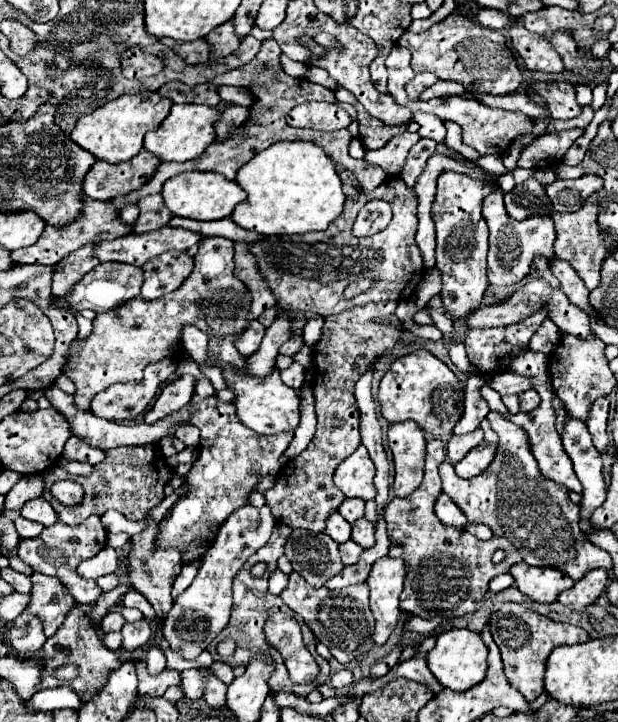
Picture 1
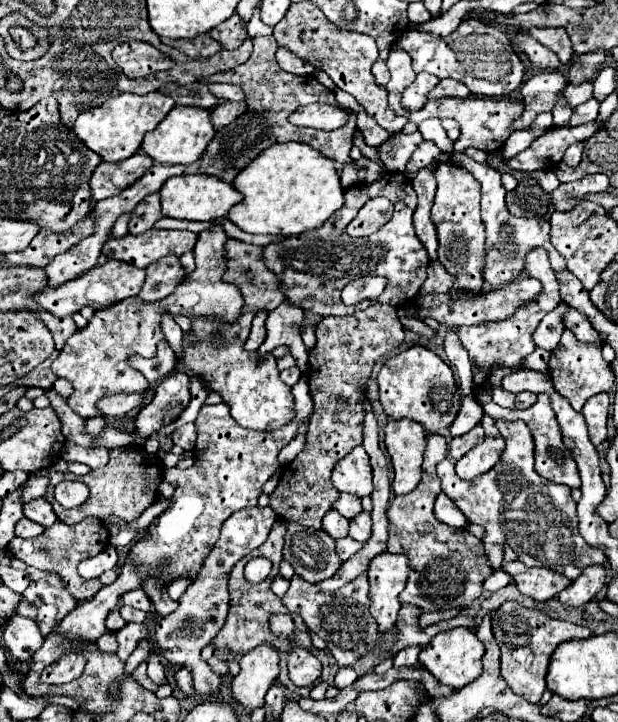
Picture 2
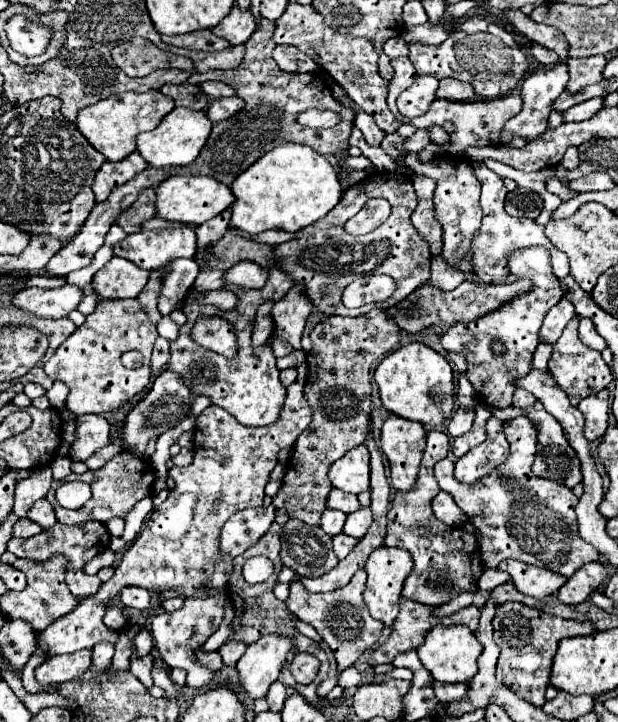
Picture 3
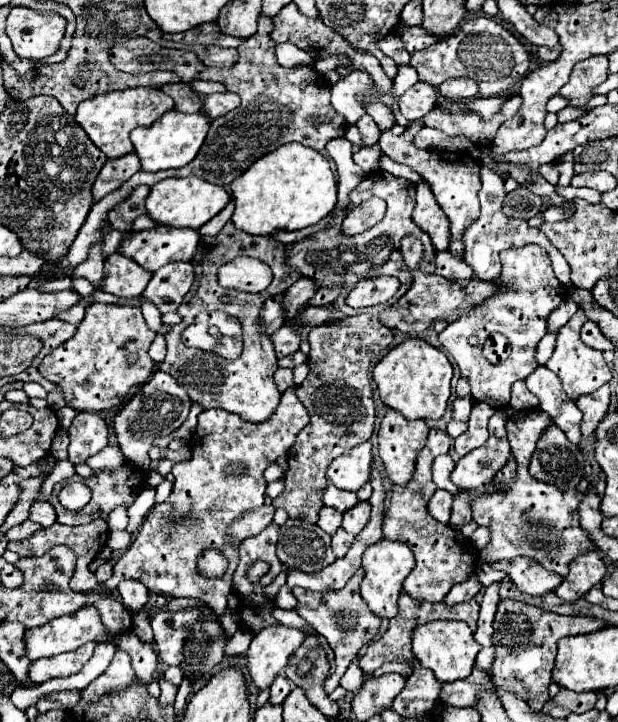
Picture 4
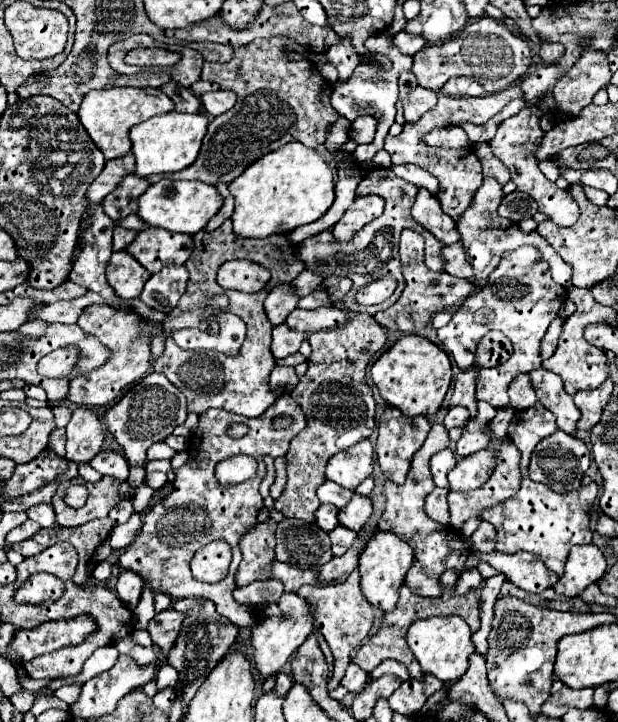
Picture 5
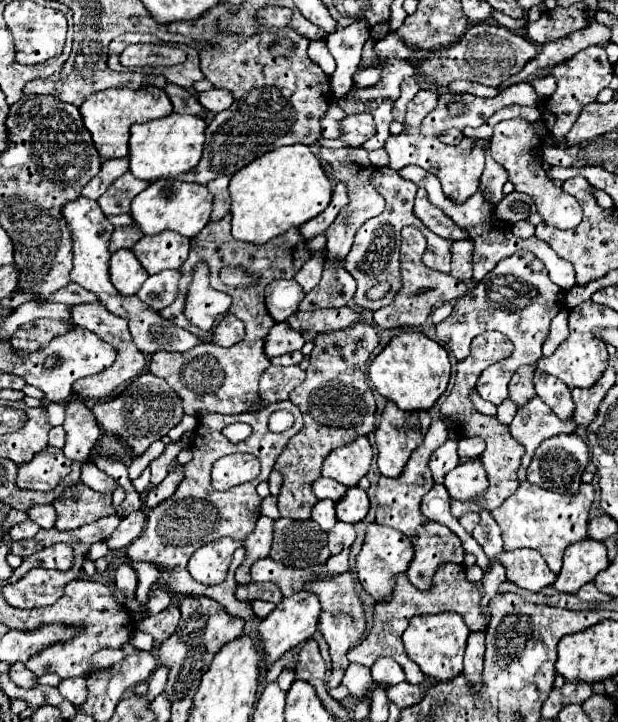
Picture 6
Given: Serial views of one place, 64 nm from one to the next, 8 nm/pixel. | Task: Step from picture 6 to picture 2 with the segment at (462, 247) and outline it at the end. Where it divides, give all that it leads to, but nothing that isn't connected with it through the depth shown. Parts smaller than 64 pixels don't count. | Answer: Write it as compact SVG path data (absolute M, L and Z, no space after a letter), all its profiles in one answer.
M438 260L430 262L428 276L426 276L424 284L420 286L420 292L416 294L416 298L426 296L426 294L434 294L434 292L448 292L450 286L452 286L452 276L448 276L448 272L444 272L444 268Z

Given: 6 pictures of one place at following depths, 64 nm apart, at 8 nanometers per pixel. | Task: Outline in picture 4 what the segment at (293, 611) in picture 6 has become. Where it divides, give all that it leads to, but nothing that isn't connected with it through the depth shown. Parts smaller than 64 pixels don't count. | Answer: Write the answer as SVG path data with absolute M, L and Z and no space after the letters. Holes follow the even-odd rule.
M286 584L278 590L278 594L276 594L276 604L278 604L280 608L284 608L284 610L294 610L296 598L292 596L292 592L290 592L290 588L288 588ZM282 624L268 626L252 638L246 652L246 672L258 692L266 690L274 682L280 670L288 664L290 654L294 654L304 638L304 632Z

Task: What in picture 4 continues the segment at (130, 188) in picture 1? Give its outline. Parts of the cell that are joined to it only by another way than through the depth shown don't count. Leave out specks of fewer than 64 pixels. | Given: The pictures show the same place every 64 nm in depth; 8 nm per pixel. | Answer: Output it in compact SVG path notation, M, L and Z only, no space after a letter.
M130 152L128 156L120 158L120 160L106 160L106 164L102 166L94 188L92 188L92 196L94 200L102 200L108 192L120 188L120 184L124 184L124 180L130 180L132 174L136 174L140 170L140 158L136 156L136 152Z

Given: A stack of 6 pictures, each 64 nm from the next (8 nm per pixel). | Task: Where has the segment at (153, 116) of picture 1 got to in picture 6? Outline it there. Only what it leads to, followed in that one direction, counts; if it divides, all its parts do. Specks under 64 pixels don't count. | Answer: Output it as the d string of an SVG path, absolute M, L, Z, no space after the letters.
M148 86L140 90L130 88L108 88L102 92L94 92L86 98L86 102L80 106L82 122L86 130L92 134L94 146L102 160L110 158L126 158L128 156L128 134L130 126L136 122L148 122L152 118L164 118L172 114L172 102L166 96L162 88Z

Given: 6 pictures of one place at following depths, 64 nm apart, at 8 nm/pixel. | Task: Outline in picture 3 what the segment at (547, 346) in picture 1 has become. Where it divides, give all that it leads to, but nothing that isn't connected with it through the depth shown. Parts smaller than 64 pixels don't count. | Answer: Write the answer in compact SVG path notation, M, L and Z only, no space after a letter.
M560 300L560 302L546 314L546 318L544 318L542 326L540 326L540 342L544 342L544 344L554 344L554 342L560 338L564 326L566 326L574 316L576 316L576 312L574 312L572 304L568 304L568 300Z

